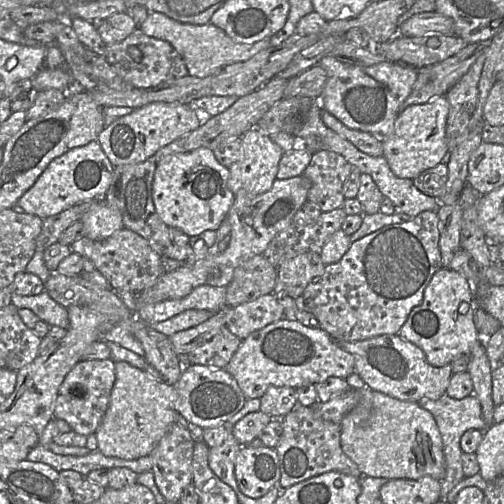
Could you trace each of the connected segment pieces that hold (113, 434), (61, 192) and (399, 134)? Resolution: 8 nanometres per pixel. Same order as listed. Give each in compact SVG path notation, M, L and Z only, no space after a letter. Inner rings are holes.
M115 362L115 382L102 422L93 436L103 455L135 460L151 454L158 442L176 422L174 408L177 392L174 385L152 378L145 370L127 362Z
M98 140L91 141L53 159L16 205L27 214L46 219L82 202L103 200L112 181L113 172L114 166Z
M440 95L424 104L415 104L401 110L395 119L393 132L383 139L383 156L390 169L399 178L415 179L425 170L446 161L449 148L446 137L449 101Z

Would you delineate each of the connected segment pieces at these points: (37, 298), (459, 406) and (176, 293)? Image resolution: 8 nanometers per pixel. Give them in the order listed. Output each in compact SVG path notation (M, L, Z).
M46 292L33 296L22 296L12 294L11 303L18 309L26 308L31 310L40 320L63 329L69 326L67 308L55 302Z
M444 394L439 399L422 398L417 403L432 414L441 435L445 457L445 476L441 480L440 500L446 501L451 490L466 477L461 462L463 451L460 447L460 439L462 435L469 429L477 429L484 432L488 425L483 419L480 401L474 394L462 399L454 399Z
M300 175L288 179L276 178L272 187L259 195L251 195L244 190L239 190L235 194L234 203L227 214L231 226L227 248L220 253L211 253L208 250L203 258L185 262L174 270L164 272L152 287L138 294L140 304L180 299L201 285L227 288L234 270L242 262L262 254L272 239L293 223L295 213L308 200L307 195L310 187L311 181L304 175Z

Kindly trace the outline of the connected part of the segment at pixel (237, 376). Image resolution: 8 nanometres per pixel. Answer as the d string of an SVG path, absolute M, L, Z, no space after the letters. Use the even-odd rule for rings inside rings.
M283 317L245 338L224 369L236 380L246 399L257 399L269 387L296 389L315 385L329 377L345 379L355 372L355 361L324 330Z

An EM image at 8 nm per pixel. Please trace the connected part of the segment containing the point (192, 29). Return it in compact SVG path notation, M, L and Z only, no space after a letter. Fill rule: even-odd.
M150 12L138 27L147 36L170 43L183 58L189 74L195 77L216 74L224 66L246 61L272 45L272 37L254 43L236 42L211 22L200 25L182 23L159 12Z

